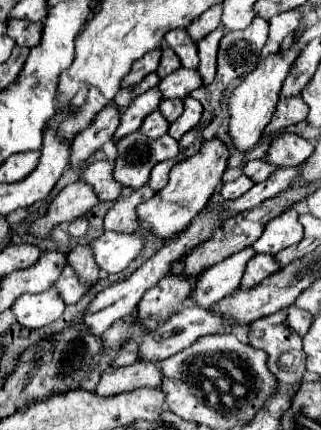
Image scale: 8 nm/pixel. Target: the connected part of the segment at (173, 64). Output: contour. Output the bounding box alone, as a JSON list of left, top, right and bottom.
[156,48,180,78]

